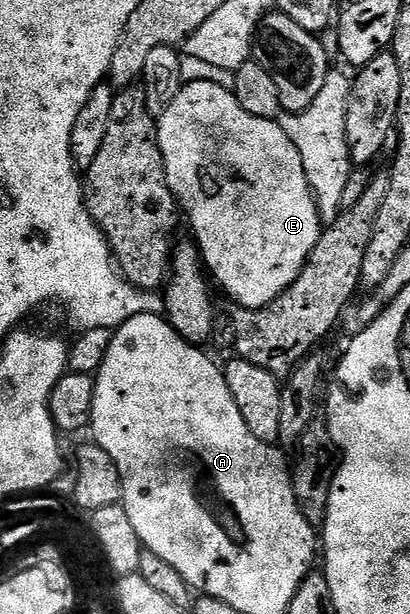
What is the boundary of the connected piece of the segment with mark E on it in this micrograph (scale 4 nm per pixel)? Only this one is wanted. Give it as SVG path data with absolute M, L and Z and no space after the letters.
M189 81L178 92L178 96L174 96L170 108L166 108L166 112L158 116L158 144L162 148L168 186L177 200L183 217L185 214L189 224L192 225L193 236L191 237L200 251L207 273L211 275L214 282L216 277L217 284L233 298L233 303L236 306L245 306L248 310L268 306L278 296L282 296L282 292L286 292L286 288L294 284L294 280L298 280L302 268L308 262L310 252L314 252L322 233L322 223L320 209L316 207L316 197L312 195L312 189L306 180L306 168L302 168L302 156L298 156L298 148L294 148L290 136L282 132L279 121L262 116L250 116L250 112L246 112L246 108L238 104L235 94L231 90L219 87L218 84Z

